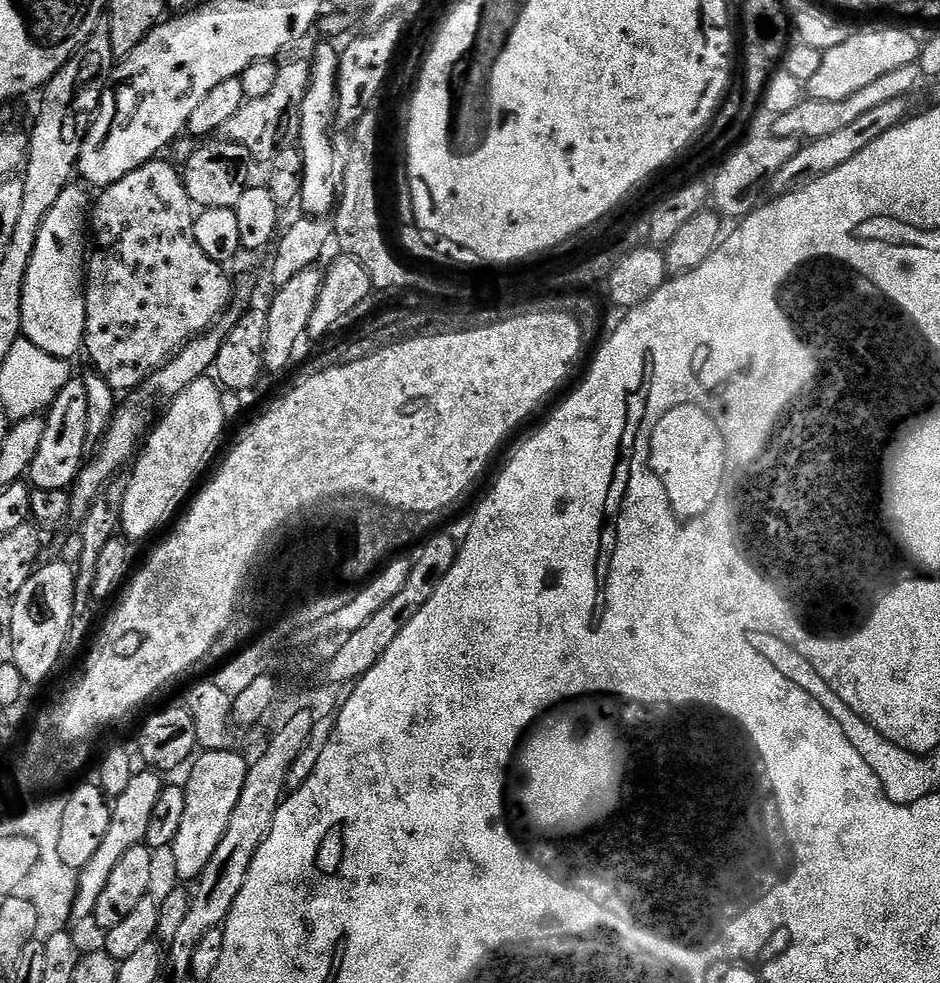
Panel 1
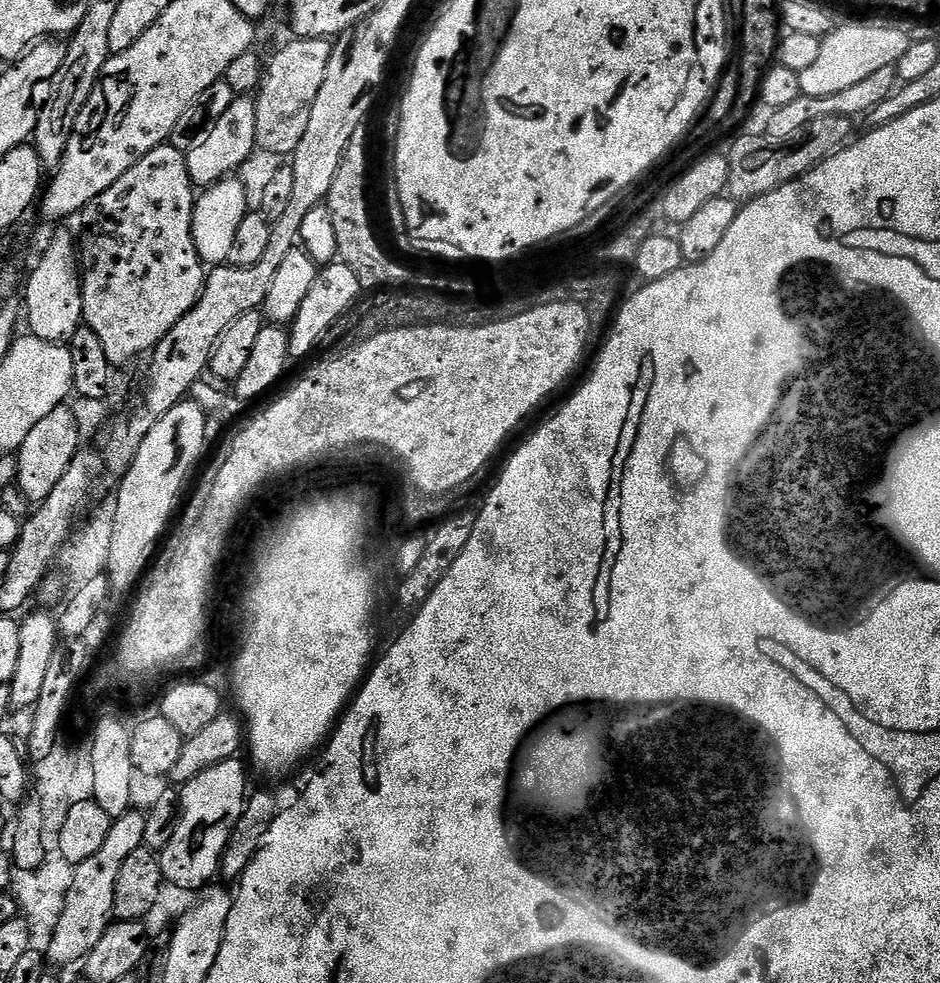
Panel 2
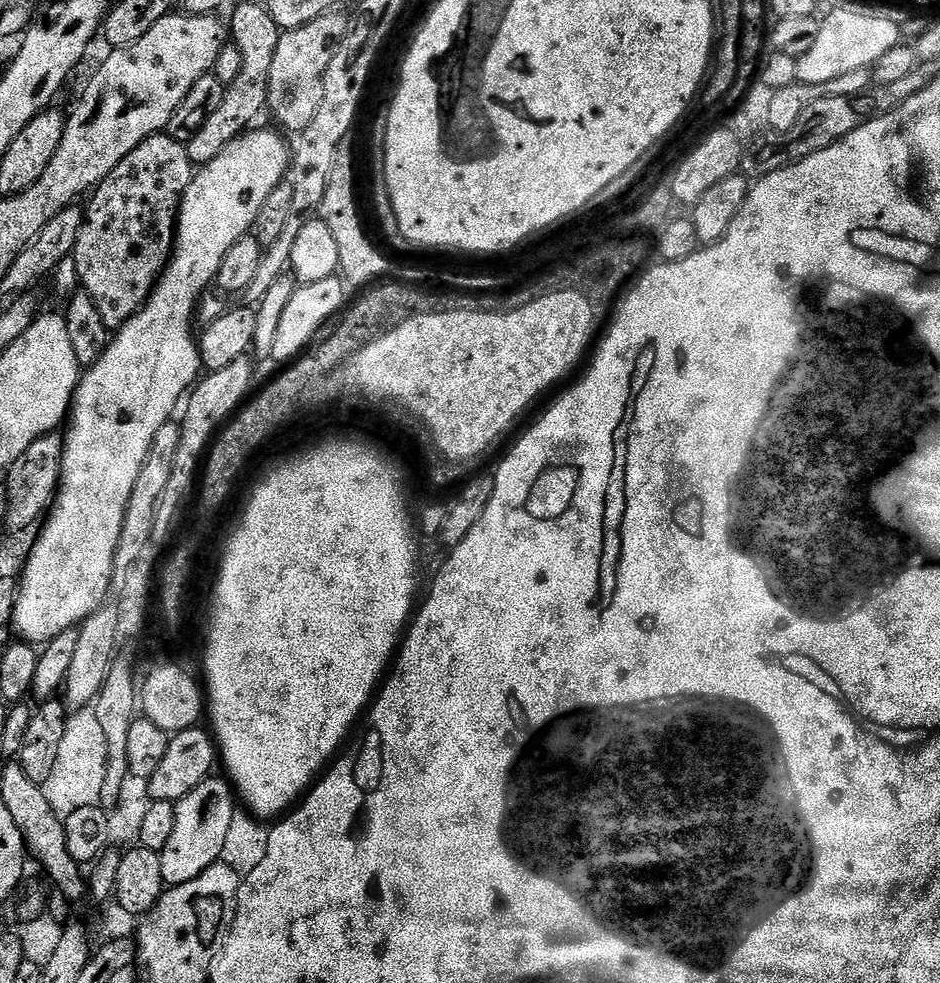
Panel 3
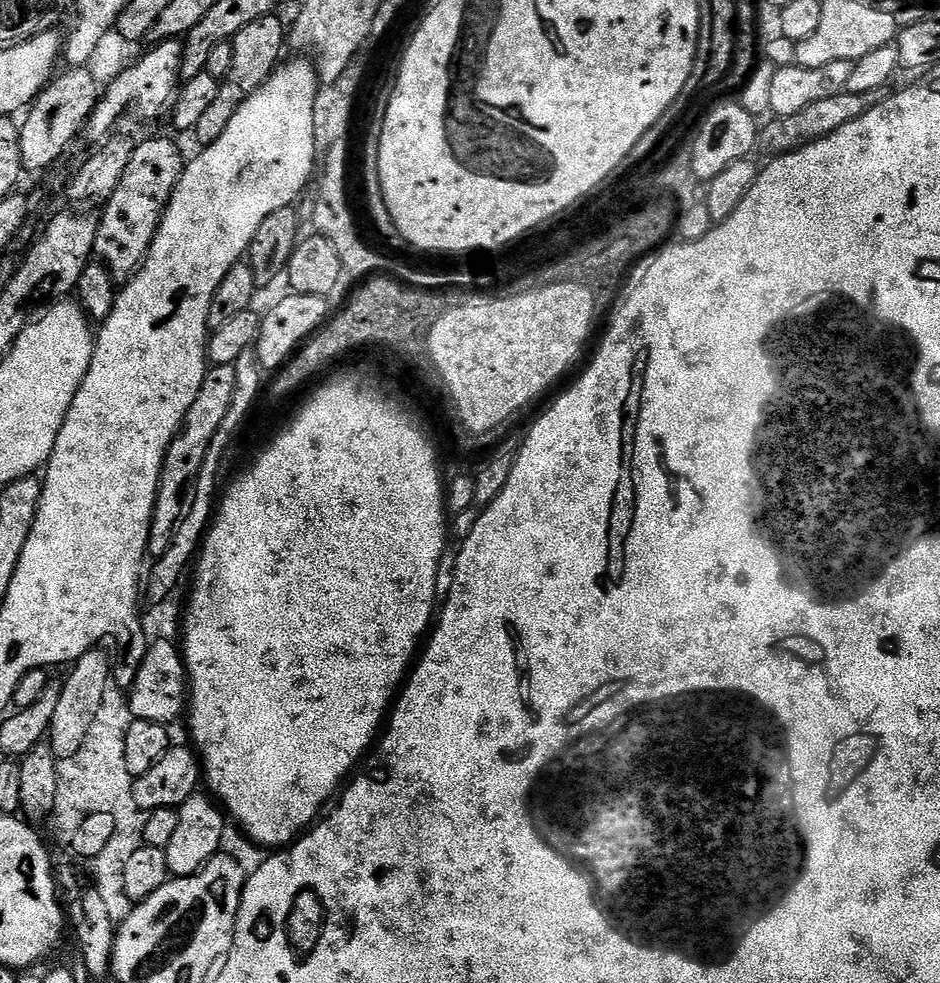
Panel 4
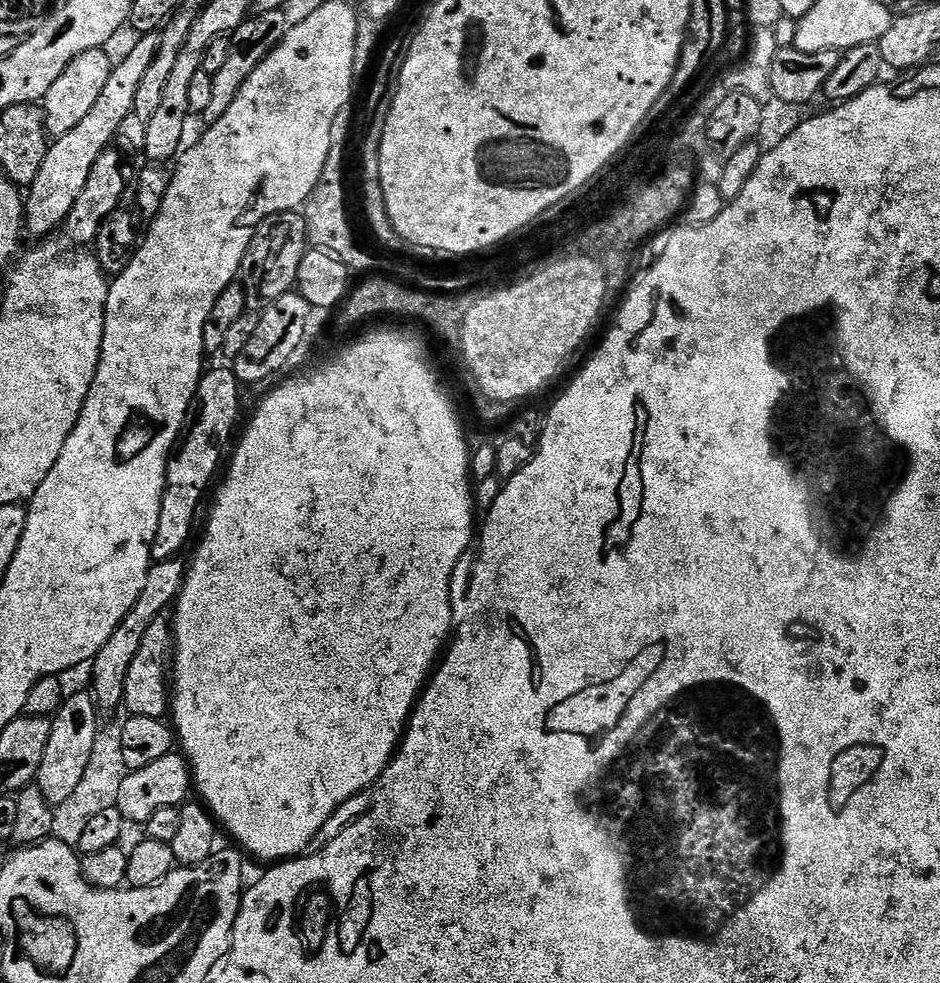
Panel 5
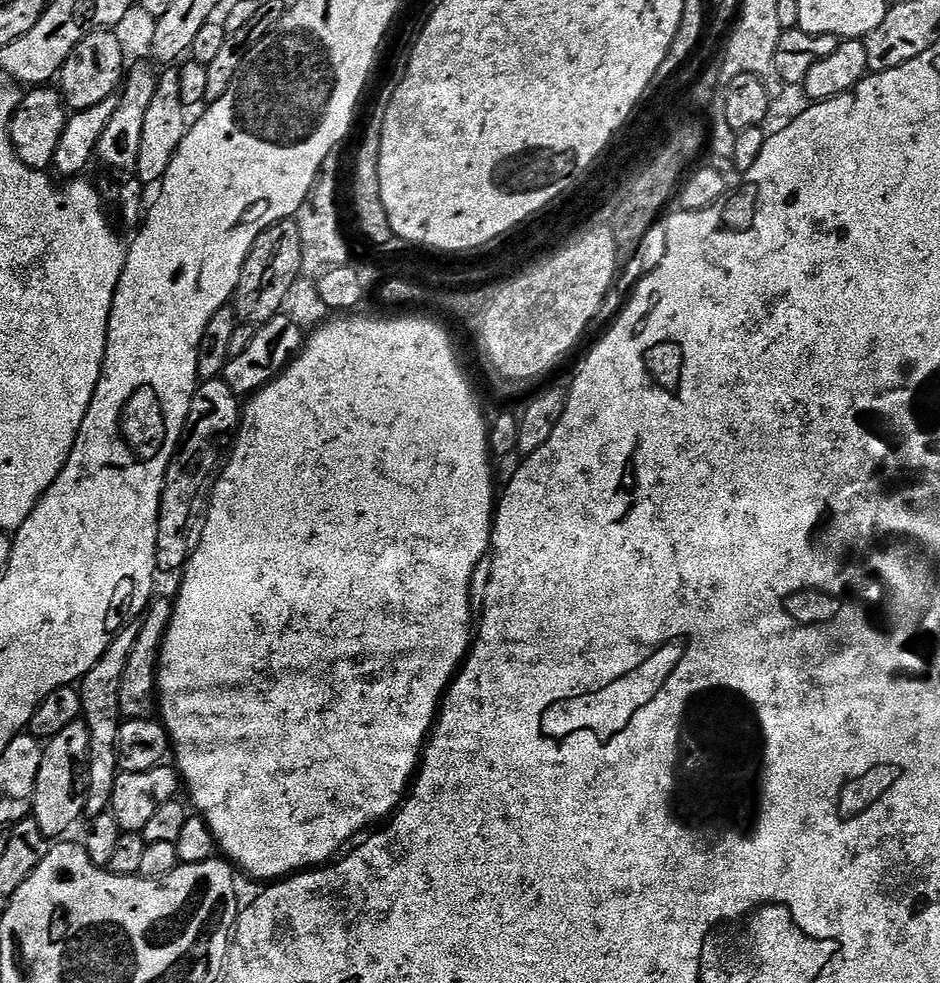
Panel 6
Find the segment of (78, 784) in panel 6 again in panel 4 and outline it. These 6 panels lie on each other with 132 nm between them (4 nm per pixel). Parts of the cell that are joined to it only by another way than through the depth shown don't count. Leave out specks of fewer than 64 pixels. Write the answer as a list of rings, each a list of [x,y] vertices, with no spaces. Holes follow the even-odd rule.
[[[100,648],[92,649],[76,660],[69,669],[68,678],[62,682],[58,707],[54,710],[54,719],[48,735],[49,745],[57,759],[72,757],[78,752],[86,740],[95,715],[98,714],[106,686],[111,681],[111,659],[102,651],[104,650]]]

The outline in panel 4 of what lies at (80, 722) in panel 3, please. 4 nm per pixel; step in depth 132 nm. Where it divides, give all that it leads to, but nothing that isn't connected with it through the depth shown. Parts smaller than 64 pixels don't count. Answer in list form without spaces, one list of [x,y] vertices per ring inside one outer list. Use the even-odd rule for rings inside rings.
[[[109,682],[86,740],[76,754],[59,761],[58,802],[54,802],[52,811],[58,831],[70,834],[78,830],[90,814],[114,814],[116,802],[128,798],[124,794],[132,788],[134,778],[126,770],[126,730],[130,730],[133,719],[125,689]]]

